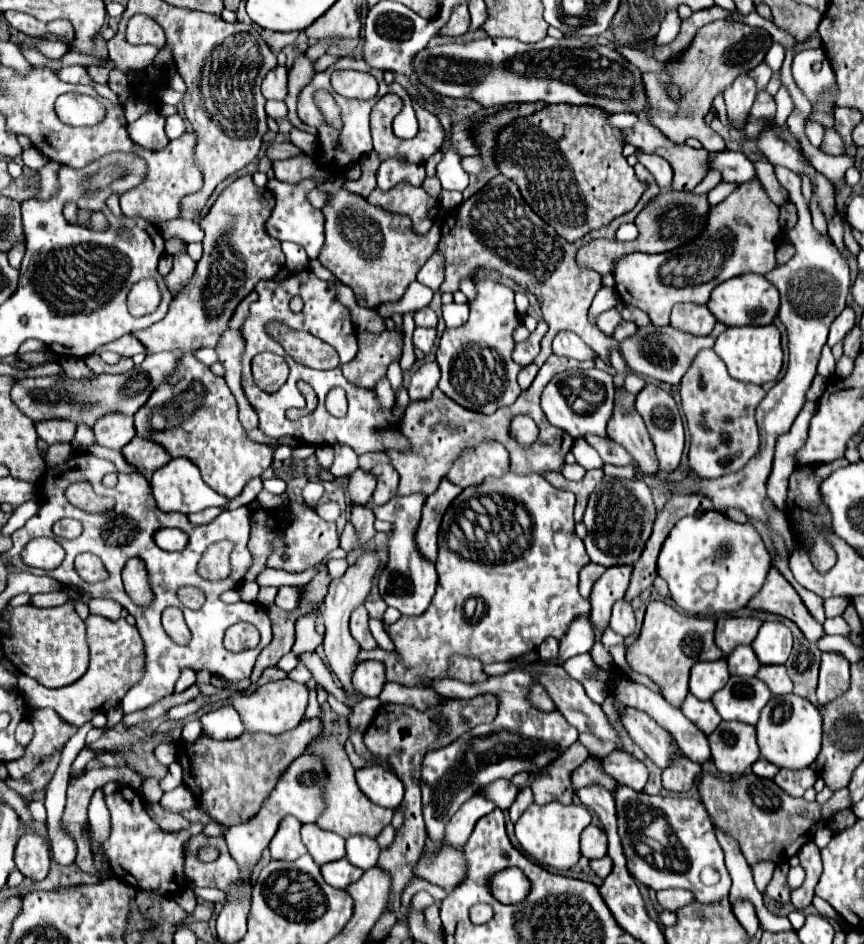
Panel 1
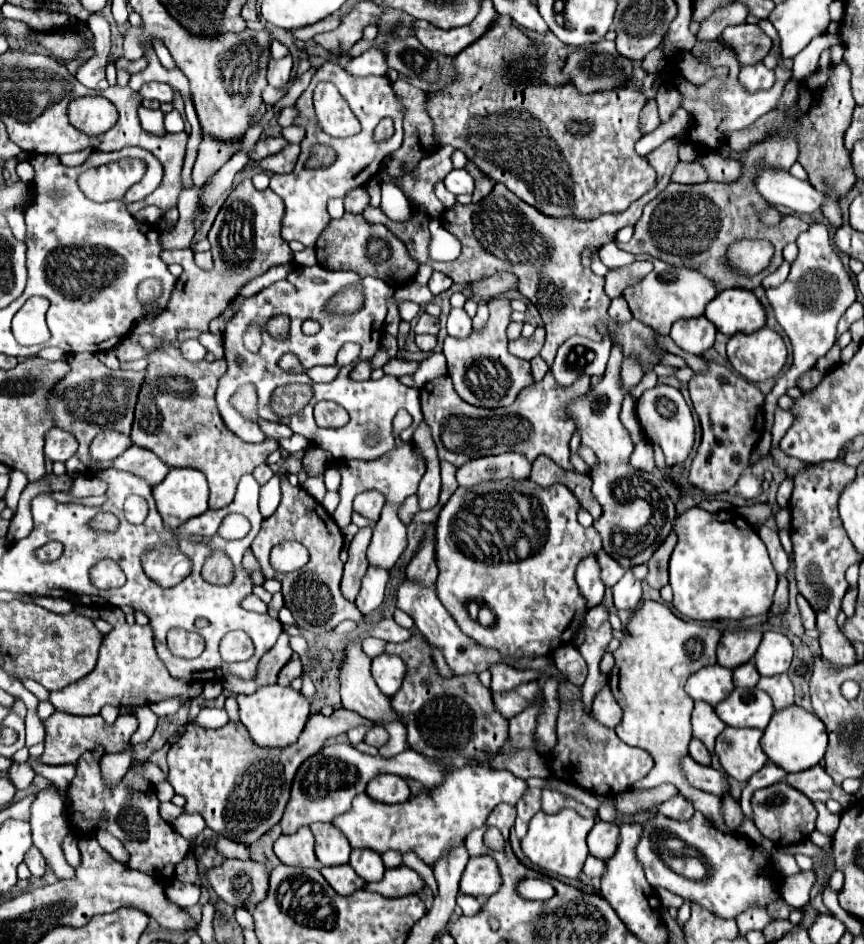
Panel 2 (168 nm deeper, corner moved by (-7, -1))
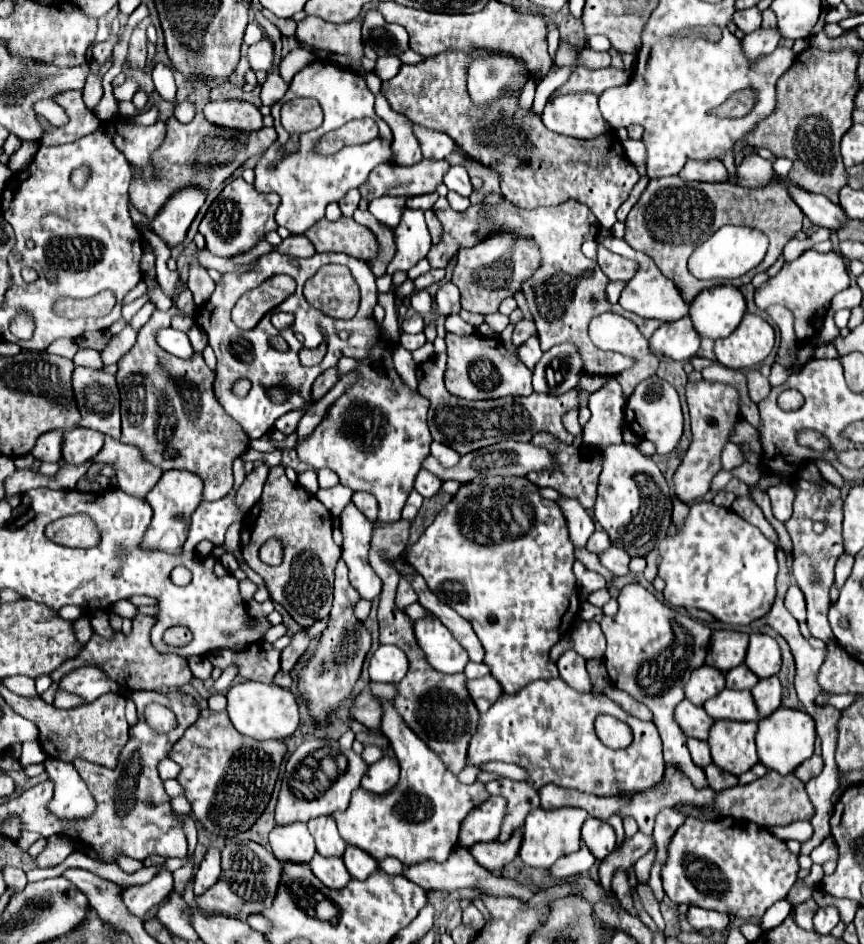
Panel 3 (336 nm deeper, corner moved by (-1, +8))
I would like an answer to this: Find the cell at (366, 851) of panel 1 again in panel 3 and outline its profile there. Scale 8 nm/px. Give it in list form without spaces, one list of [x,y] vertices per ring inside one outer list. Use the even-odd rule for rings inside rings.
[[[352,845],[346,847],[346,853],[342,859],[344,859],[348,873],[354,879],[366,879],[370,873],[374,873],[378,869],[378,861],[374,861],[374,857],[370,857],[364,849],[358,849]]]

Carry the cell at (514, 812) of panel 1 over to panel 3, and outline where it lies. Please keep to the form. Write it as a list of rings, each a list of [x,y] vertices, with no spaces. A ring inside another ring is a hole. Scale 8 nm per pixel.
[[[500,779],[500,781],[490,781],[486,783],[486,787],[490,789],[488,793],[492,795],[502,795],[508,801],[506,807],[506,819],[500,831],[498,841],[508,841],[514,833],[514,829],[524,825],[526,815],[540,807],[540,799],[538,799],[538,791],[534,787],[530,787],[530,783],[520,783],[520,781],[512,781],[512,779]]]

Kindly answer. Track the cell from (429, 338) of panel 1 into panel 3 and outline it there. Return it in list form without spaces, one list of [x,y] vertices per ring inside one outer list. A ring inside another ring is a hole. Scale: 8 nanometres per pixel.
[[[402,333],[402,335],[400,335],[400,345],[402,345],[404,349],[408,349],[408,351],[414,351],[414,349],[422,347],[424,343],[426,343],[424,333],[418,333],[418,335],[406,335],[406,333]]]

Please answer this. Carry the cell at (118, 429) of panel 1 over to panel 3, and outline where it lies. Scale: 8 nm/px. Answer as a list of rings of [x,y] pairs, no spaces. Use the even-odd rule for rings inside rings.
[[[76,427],[72,431],[64,433],[64,445],[62,455],[66,463],[84,463],[92,459],[104,445],[104,435],[94,429]]]

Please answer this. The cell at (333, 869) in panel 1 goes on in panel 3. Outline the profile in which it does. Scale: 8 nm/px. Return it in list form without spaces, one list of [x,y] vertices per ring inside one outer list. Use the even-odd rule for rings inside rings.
[[[316,853],[308,865],[312,873],[330,889],[342,889],[352,879],[342,857],[322,857]]]

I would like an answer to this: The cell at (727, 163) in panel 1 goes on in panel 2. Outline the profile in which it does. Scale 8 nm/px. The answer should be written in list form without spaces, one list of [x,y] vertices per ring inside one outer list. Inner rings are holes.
[[[762,168],[756,178],[760,194],[776,206],[786,206],[796,214],[814,214],[824,206],[824,194],[814,190],[810,182],[798,180],[784,170]]]

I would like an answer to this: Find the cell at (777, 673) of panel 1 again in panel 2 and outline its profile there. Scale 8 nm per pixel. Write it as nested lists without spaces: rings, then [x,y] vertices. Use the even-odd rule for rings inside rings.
[[[778,674],[772,678],[760,678],[758,688],[764,690],[772,698],[774,710],[782,710],[782,708],[788,708],[794,704],[794,688],[792,688],[788,674]]]

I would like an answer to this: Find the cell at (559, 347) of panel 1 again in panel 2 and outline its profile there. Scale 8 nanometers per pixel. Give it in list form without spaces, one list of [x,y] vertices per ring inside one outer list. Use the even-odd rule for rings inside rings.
[[[572,336],[558,348],[550,372],[562,388],[570,388],[582,376],[602,376],[608,356],[610,342],[592,342],[582,336]]]

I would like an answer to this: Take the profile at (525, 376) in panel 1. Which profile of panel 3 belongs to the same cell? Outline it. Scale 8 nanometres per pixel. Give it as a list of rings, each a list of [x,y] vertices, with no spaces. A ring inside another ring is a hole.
[[[532,335],[524,345],[518,347],[518,355],[522,359],[524,365],[528,365],[530,369],[534,369],[534,365],[540,361],[542,357],[542,349],[540,349],[540,343],[538,343],[538,337]]]

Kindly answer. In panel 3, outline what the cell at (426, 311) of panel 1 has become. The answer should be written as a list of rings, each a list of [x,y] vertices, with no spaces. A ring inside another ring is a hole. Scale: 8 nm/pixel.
[[[412,315],[412,317],[406,317],[402,321],[402,331],[404,333],[420,333],[424,331],[424,319],[420,315]]]

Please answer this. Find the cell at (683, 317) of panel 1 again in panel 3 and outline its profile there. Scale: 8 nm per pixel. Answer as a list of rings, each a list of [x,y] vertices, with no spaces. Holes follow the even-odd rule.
[[[684,315],[678,321],[662,323],[650,339],[650,349],[676,361],[688,361],[700,349],[700,335],[696,333],[692,319]]]

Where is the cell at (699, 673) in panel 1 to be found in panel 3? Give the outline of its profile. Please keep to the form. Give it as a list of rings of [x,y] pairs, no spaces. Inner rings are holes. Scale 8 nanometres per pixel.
[[[702,665],[694,669],[694,673],[690,675],[690,681],[686,681],[684,695],[694,705],[704,705],[704,701],[718,695],[724,687],[726,687],[724,673],[710,665]]]

